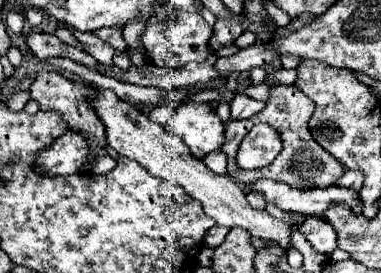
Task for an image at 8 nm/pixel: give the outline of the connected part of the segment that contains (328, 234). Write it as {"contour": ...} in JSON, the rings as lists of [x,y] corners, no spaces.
{"contour":[[[308,217],[300,225],[300,233],[318,253],[332,253],[336,249],[338,237],[334,237],[334,229],[330,229],[326,221],[318,221],[318,217]]]}

